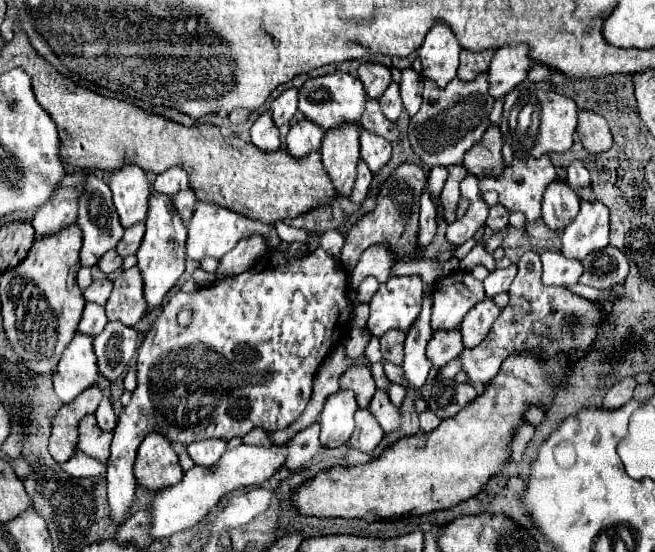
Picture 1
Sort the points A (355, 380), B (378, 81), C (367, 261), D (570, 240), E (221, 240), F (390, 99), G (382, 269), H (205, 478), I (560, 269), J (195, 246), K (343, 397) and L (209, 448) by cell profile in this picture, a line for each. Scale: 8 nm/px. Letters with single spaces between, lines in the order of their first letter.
A
B
C G
D
E J
F
H
I
K
L

